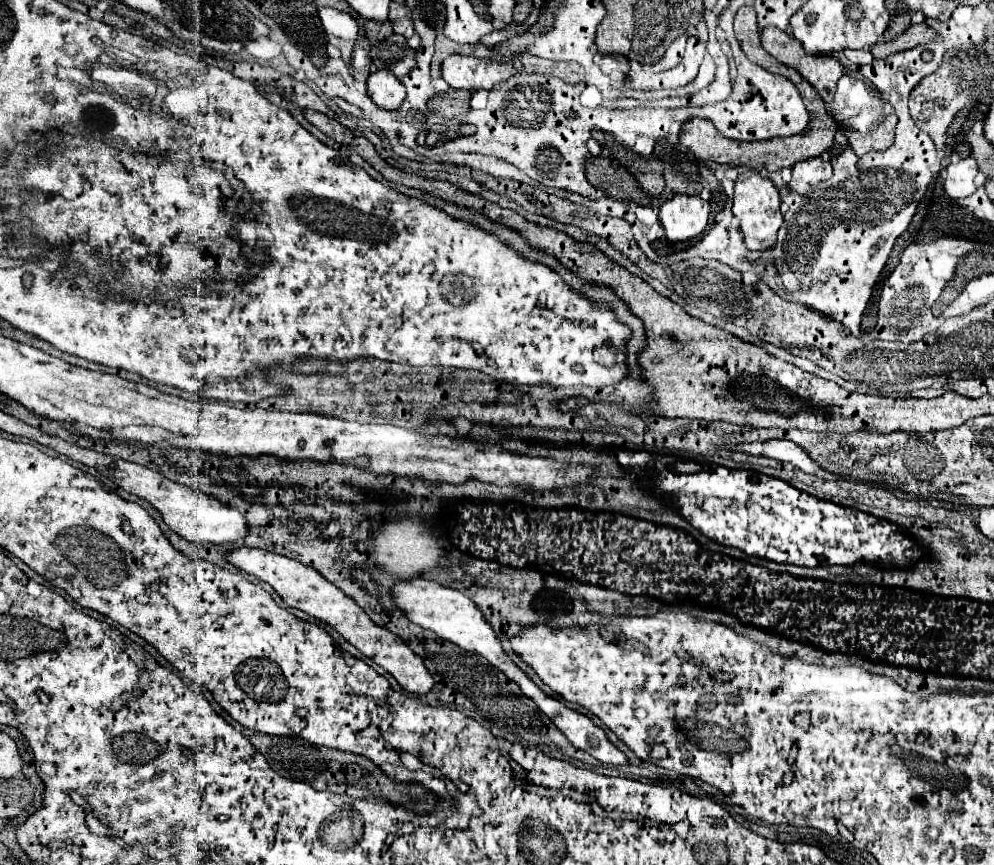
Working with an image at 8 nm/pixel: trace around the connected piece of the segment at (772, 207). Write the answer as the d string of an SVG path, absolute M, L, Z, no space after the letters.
M746 171L736 179L734 187L734 207L732 213L740 219L740 231L744 233L744 243L752 251L766 251L772 249L776 243L776 233L782 223L780 215L780 195L776 185L762 177L760 173Z

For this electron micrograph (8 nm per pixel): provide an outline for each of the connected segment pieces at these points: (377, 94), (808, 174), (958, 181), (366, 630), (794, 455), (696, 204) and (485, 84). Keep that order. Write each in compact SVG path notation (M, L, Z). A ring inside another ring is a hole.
M382 69L368 77L368 95L378 107L394 111L404 103L406 89L392 73L386 73L386 69Z
M822 157L806 159L792 167L792 179L790 179L788 187L800 195L806 195L820 181L826 181L830 177L832 177L832 167L826 159L822 159Z
M966 157L954 165L946 167L946 181L944 181L944 191L952 199L964 199L976 191L974 177L978 173L978 167L974 165L972 157Z
M248 547L226 551L226 561L232 563L234 567L238 567L240 571L246 571L246 573L254 575L256 579L268 583L282 597L282 601L288 607L300 609L300 611L312 615L314 619L330 625L350 645L354 645L368 659L372 659L386 673L390 673L398 681L398 685L404 687L408 693L426 695L432 689L434 679L428 673L428 669L422 665L422 659L416 657L416 653L412 653L410 647L400 637L378 627L350 597L346 597L336 585L326 581L316 569L306 567L300 561L288 559L284 555L278 555L278 553L270 553L264 549L248 549Z
M772 439L772 441L764 441L764 443L744 443L744 445L730 447L730 449L746 451L750 455L766 455L766 457L772 457L776 461L788 461L788 463L800 467L804 473L818 475L822 479L832 479L832 481L834 479L840 479L838 475L832 475L832 473L822 471L796 443L786 441L786 439Z
M674 195L660 207L660 223L666 231L668 241L690 241L698 237L708 225L710 205L700 197Z
M450 55L442 63L442 79L450 87L466 91L492 89L494 85L510 79L514 73L514 67L500 67L496 63L488 65L462 55Z

